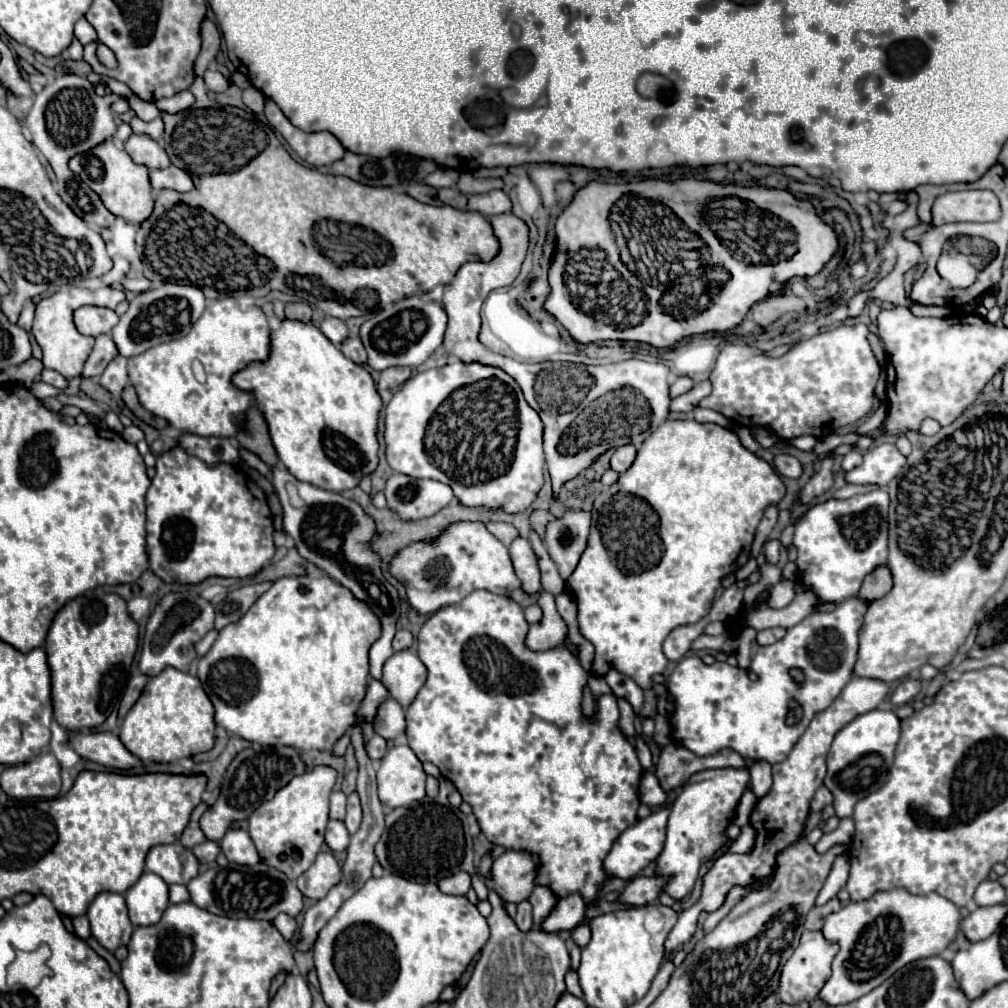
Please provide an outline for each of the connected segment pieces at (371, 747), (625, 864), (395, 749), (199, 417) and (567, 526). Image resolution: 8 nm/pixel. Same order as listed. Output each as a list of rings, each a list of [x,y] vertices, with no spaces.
[[[373,735],[373,737],[369,739],[369,743],[367,743],[367,753],[369,753],[369,757],[371,757],[373,761],[379,761],[379,759],[385,755],[385,751],[387,751],[387,741],[385,741],[383,737],[379,737],[379,735]]]
[[[663,805],[663,807],[659,807],[659,811],[653,811],[647,819],[625,829],[619,835],[619,839],[613,843],[613,849],[609,851],[609,855],[603,861],[603,871],[607,873],[607,877],[619,877],[619,879],[627,881],[627,879],[635,877],[641,869],[651,865],[655,861],[655,857],[659,855],[659,849],[663,849],[663,833],[665,833],[667,817],[669,817],[669,807]]]
[[[393,745],[381,759],[377,771],[379,801],[389,807],[403,807],[425,797],[425,771],[409,745]]]
[[[233,299],[211,301],[185,337],[159,343],[129,359],[131,385],[141,405],[167,419],[169,425],[203,437],[233,437],[237,433],[235,419],[245,413],[251,397],[231,385],[231,373],[243,361],[267,357],[269,331],[267,317],[259,307],[249,307],[243,313]]]
[[[567,509],[563,517],[553,519],[545,527],[545,547],[563,579],[573,573],[587,545],[591,513],[583,509]]]

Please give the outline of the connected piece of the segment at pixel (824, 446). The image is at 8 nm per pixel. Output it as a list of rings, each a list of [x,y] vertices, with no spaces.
[[[831,433],[831,435],[827,435],[827,437],[821,437],[819,441],[817,441],[817,445],[813,447],[813,453],[817,453],[817,455],[823,455],[823,453],[831,453],[835,447],[839,447],[841,443],[855,443],[859,439],[859,435],[855,435],[855,433]]]

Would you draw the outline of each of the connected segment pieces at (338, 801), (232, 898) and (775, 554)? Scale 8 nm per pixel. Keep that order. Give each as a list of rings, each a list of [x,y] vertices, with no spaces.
[[[343,791],[331,793],[331,813],[329,813],[331,819],[343,819],[345,817],[345,801],[347,801],[347,797]]]
[[[263,861],[257,865],[229,865],[225,869],[211,867],[205,873],[191,879],[187,889],[195,905],[215,915],[223,915],[231,919],[249,917],[249,919],[273,921],[279,913],[287,913],[295,917],[303,909],[303,895],[297,889],[295,881],[291,881],[283,871],[265,865]]]
[[[769,539],[769,541],[765,541],[765,545],[763,545],[763,553],[765,553],[765,559],[767,559],[767,563],[777,563],[779,561],[779,541],[777,539]]]

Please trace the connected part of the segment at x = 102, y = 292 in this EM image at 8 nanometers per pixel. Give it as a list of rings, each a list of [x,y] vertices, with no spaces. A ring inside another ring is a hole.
[[[67,287],[63,291],[53,293],[51,297],[43,299],[41,303],[37,303],[35,321],[33,321],[33,337],[43,351],[43,365],[47,369],[59,371],[67,379],[73,379],[75,375],[79,375],[93,349],[95,339],[79,335],[79,331],[75,329],[75,323],[73,323],[73,311],[79,305],[99,305],[99,307],[115,309],[121,301],[125,301],[125,291],[121,291],[121,289],[101,287],[101,289],[93,291],[93,289],[81,289],[81,287]]]

